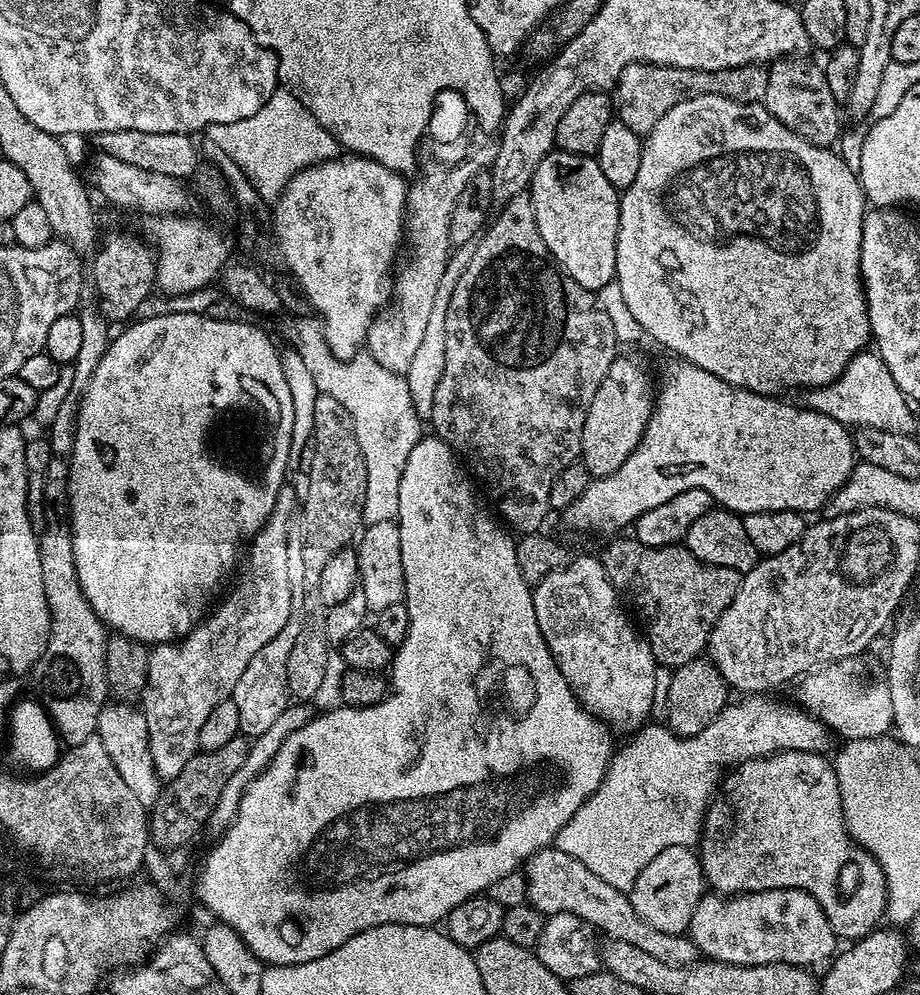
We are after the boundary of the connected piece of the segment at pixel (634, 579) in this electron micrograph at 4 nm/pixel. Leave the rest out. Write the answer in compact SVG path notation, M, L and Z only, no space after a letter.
M635 538L610 541L602 563L608 581L616 587L634 616L636 611L635 619L657 665L667 670L701 659L718 618L726 606L734 602L742 579L741 573L726 570L726 566L710 566L694 558L694 554L680 544L651 548Z

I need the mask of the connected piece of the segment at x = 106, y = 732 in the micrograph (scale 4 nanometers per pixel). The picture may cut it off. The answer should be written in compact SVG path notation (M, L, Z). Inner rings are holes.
M132 702L105 703L98 718L96 735L100 737L102 746L106 746L106 754L110 754L114 770L118 770L120 777L126 781L126 786L133 792L134 798L138 798L138 802L146 806L153 805L160 796L162 781L150 758L150 742L143 711Z

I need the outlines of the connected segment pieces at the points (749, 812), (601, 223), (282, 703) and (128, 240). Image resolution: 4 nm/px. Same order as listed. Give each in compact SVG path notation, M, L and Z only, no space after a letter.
M773 752L770 756L759 756L735 765L723 777L704 812L698 855L705 881L711 887L713 884L717 893L797 888L810 894L818 906L822 906L836 937L844 942L855 942L868 935L881 923L886 912L886 878L872 855L848 835L833 761L818 752Z
M553 150L538 162L530 185L534 218L546 250L578 286L597 292L616 279L621 193L602 174L595 156Z
M293 591L290 602L290 618L286 618L286 626L254 654L250 666L242 678L238 678L238 686L234 686L231 699L238 706L238 722L240 723L240 735L247 738L255 738L266 734L266 729L286 710L290 703L290 693L286 682L286 658L290 658L290 650L294 650L294 638L304 628L306 613L304 613L306 601L303 591Z
M120 232L118 234L112 235L104 244L97 249L97 252L95 253L95 256L93 257L92 262L94 262L92 268L90 266L90 278L92 281L92 278L94 280L94 286L98 292L96 294L98 303L100 306L100 310L104 317L106 317L111 323L116 324L116 322L120 322L124 320L123 322L129 321L132 317L130 317L144 302L144 300L147 298L150 290L153 291L153 288L155 287L155 281L156 281L156 256L155 251L153 250L152 246L148 243L146 243L141 237L136 238L132 234L126 234L124 232Z

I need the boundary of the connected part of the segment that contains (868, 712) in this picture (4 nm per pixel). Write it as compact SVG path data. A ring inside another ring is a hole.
M849 658L825 664L823 668L816 668L799 677L794 684L799 707L821 720L845 741L887 737L894 728L894 706L890 706L887 683L871 684L864 679L864 668L860 662L859 659Z

